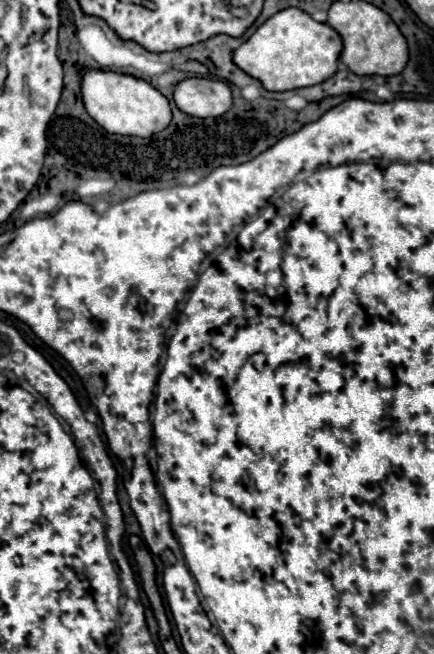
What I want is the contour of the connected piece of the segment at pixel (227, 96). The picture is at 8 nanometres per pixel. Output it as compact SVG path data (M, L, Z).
M192 77L176 85L174 103L194 117L220 117L232 107L232 91L224 81Z

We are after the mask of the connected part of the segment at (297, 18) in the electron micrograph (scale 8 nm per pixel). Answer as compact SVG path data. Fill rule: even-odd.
M284 9L276 15L272 15L264 25L260 25L256 29L256 33L234 51L234 63L242 71L246 71L250 77L258 79L264 85L264 89L268 89L268 91L292 91L292 89L300 89L300 87L318 85L318 83L330 79L338 71L340 53L342 53L342 39L330 25L314 21L308 13L304 13L300 9Z

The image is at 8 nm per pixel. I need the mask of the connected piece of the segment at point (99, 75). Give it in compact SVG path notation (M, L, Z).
M86 71L82 79L82 97L88 115L108 133L130 137L152 137L172 123L170 101L144 79L112 71Z

